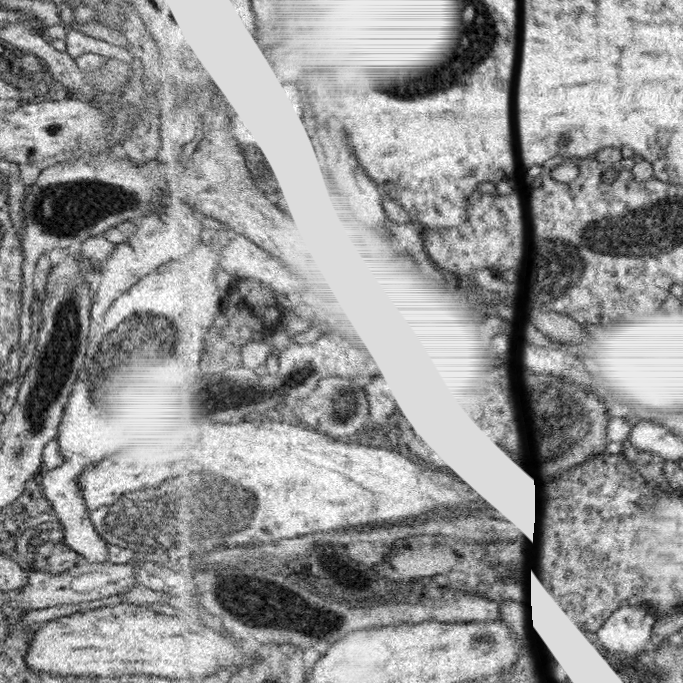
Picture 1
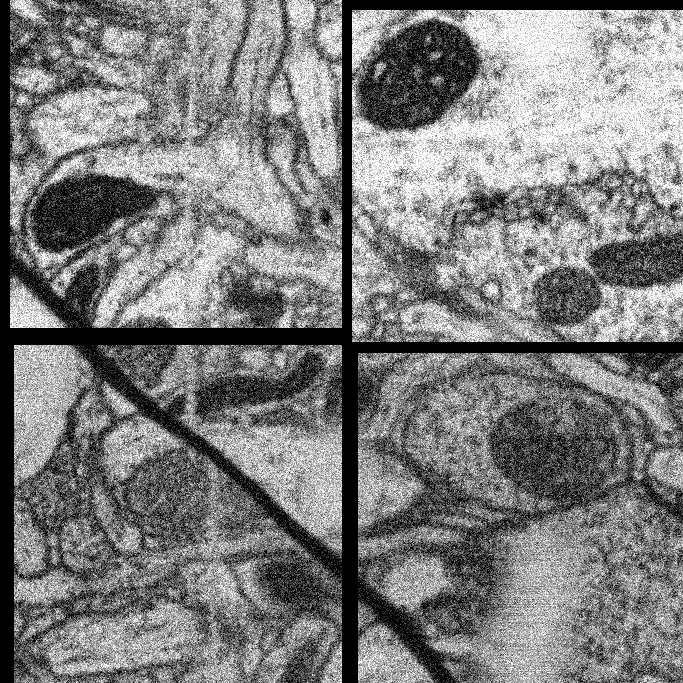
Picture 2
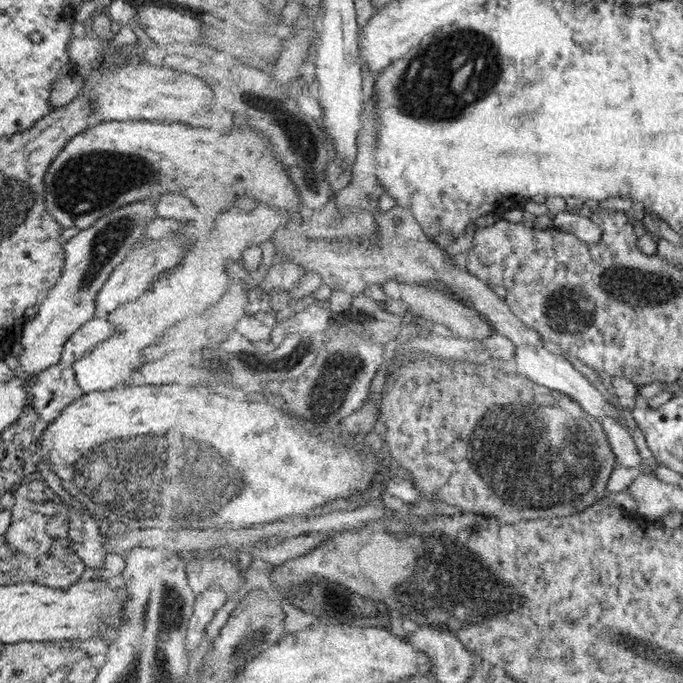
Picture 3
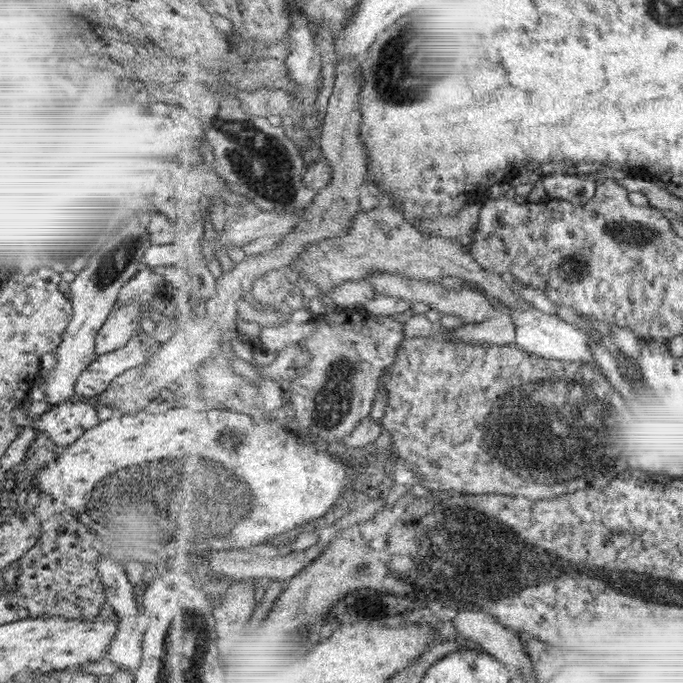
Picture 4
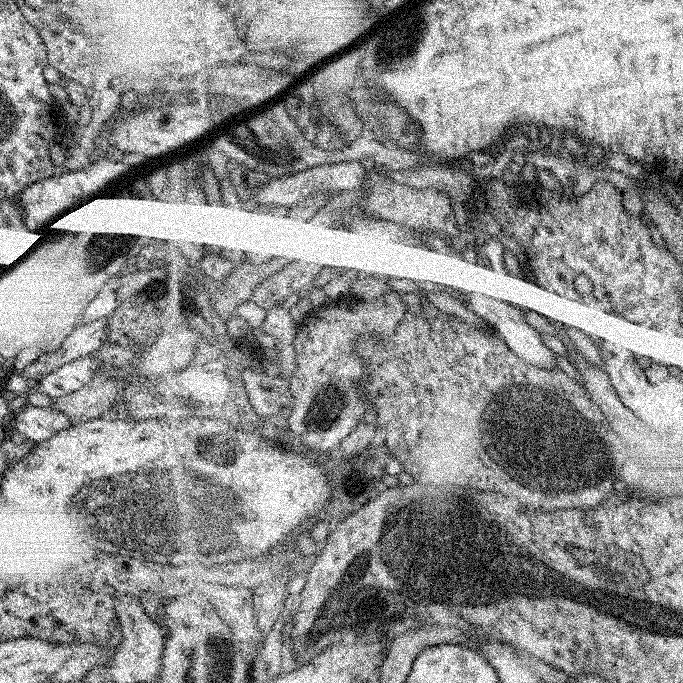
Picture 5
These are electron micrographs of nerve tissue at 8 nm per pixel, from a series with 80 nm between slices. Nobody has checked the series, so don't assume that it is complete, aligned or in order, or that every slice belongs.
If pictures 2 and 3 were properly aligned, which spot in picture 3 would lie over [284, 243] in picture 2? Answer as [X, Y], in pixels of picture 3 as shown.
[299, 239]

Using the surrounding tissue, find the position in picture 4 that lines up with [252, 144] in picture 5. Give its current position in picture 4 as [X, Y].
[248, 177]

